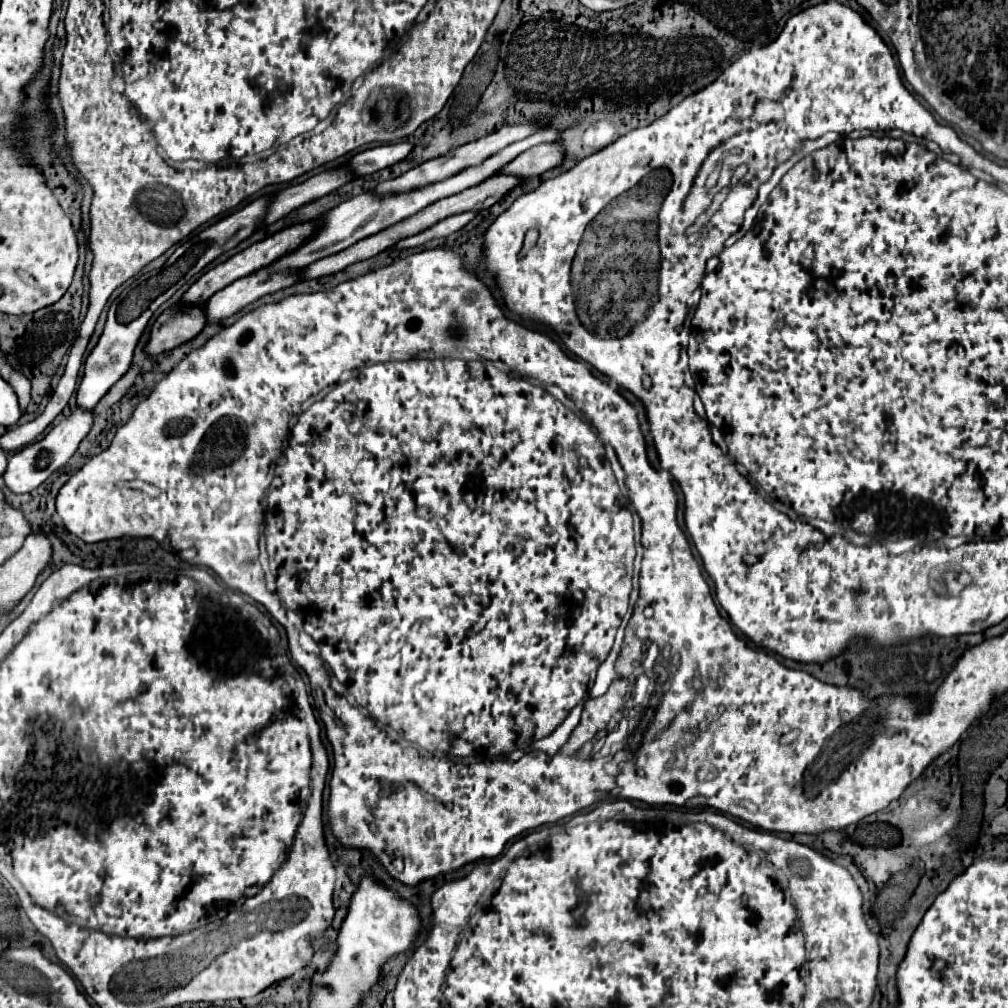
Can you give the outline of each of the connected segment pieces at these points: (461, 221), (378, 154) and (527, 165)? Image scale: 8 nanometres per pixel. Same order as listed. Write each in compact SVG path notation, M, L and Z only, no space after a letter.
M465 211L465 213L459 213L459 215L451 215L451 217L435 223L431 229L425 229L423 233L417 233L413 237L407 237L405 241L399 241L399 245L395 245L395 249L409 249L409 247L423 245L425 241L431 241L431 239L447 237L447 235L463 229L475 217L477 217L477 211Z
M401 141L401 143L393 143L393 145L377 145L373 149L357 153L349 161L349 165L357 175L371 175L371 173L377 173L385 167L391 167L391 165L407 159L407 155L411 151L413 151L413 143L409 143L409 141Z
M545 143L521 153L503 173L511 173L517 177L539 177L549 169L555 169L565 159L565 147L559 143Z

